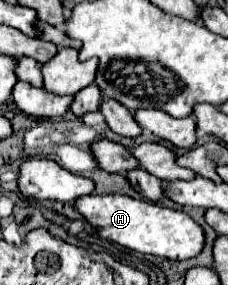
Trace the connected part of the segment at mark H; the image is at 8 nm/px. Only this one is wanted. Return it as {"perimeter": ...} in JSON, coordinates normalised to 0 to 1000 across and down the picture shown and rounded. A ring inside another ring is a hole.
{"perimeter":[[[382,684],[338,698],[329,726],[452,839],[610,888],[794,916],[873,895],[899,867],[899,811],[820,747],[785,733],[741,733],[557,684]]]}

